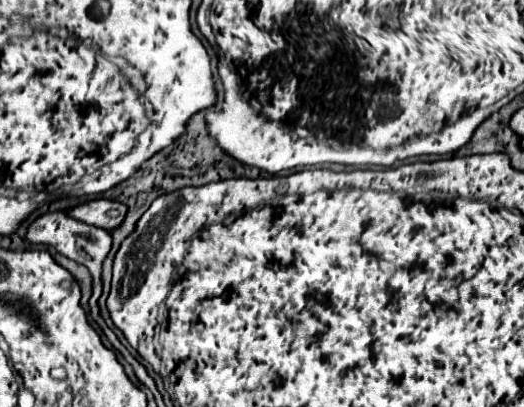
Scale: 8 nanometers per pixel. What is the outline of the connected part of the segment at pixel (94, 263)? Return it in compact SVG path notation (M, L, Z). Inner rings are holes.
M53 211L53 213L45 213L41 217L37 217L35 221L29 223L25 239L29 243L41 243L41 245L49 245L55 247L61 255L85 265L91 271L93 277L93 291L99 295L101 293L101 263L107 257L109 249L111 249L111 235L105 229L93 227L93 225L85 225L77 219L67 217L61 211Z

